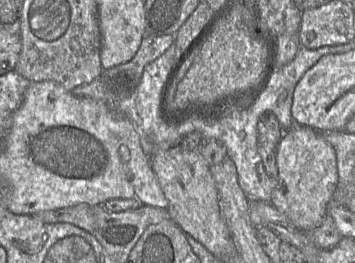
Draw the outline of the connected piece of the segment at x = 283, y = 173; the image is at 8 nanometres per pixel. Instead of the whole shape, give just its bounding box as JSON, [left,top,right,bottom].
[271,125,338,231]

